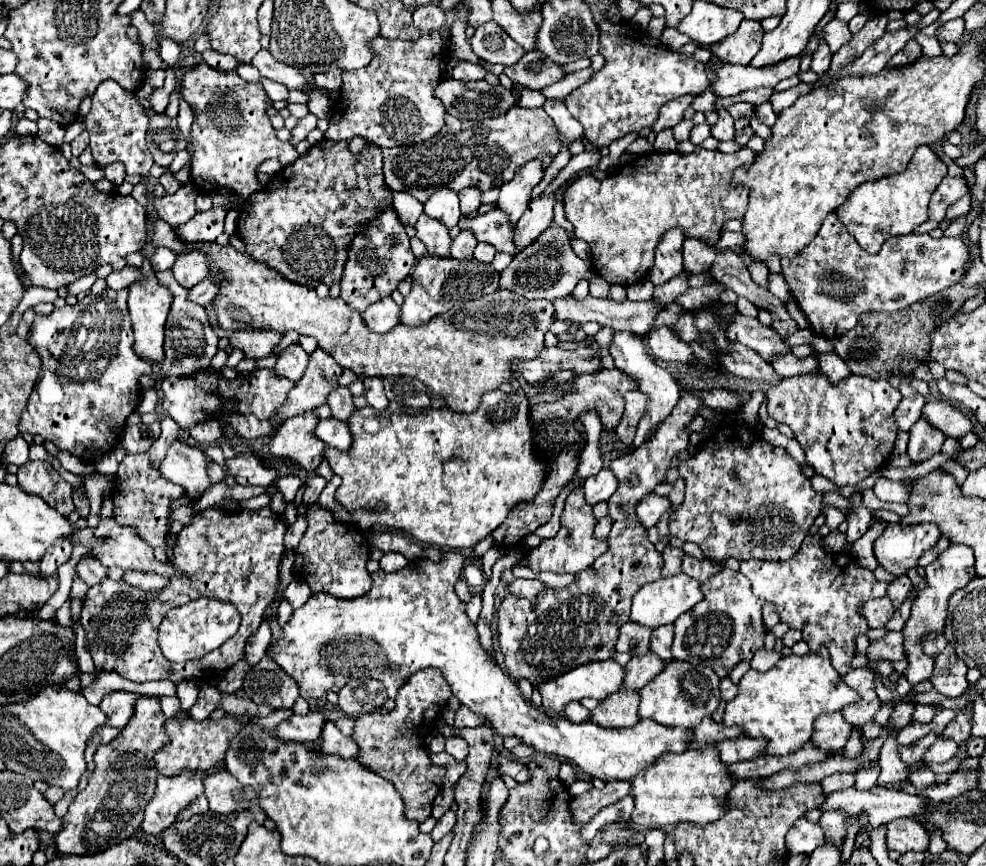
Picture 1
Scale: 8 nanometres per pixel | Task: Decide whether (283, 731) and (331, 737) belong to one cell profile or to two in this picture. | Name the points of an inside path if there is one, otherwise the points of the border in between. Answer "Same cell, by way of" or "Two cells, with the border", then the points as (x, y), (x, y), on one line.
Two cells, with the border (319, 740), (322, 737), (322, 732), (324, 731), (328, 719)

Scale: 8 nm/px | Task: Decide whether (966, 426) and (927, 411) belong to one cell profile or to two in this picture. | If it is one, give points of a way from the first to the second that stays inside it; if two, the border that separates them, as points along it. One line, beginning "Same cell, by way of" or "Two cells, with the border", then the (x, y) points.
Same cell, by way of (947, 421)

